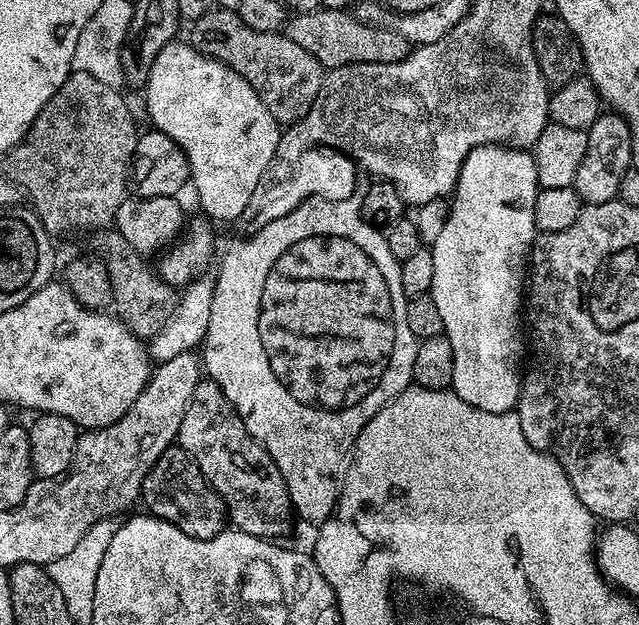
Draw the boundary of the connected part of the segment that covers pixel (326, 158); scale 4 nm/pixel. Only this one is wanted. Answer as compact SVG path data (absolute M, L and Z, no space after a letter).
M311 147L296 159L280 159L276 167L280 167L280 171L276 171L276 179L272 179L272 183L264 183L264 176L261 176L261 180L254 187L250 199L256 199L256 195L260 195L260 203L249 200L240 218L242 223L252 223L253 228L265 227L270 221L293 212L308 198L348 200L357 192L355 189L358 168L355 160L329 147Z

